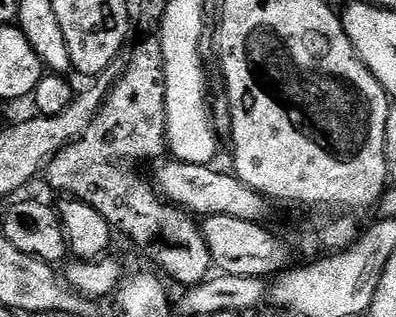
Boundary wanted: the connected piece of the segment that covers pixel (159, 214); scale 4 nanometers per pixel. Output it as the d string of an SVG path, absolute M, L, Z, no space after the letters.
M152 36L152 38L142 39L136 47L134 46L131 47L132 55L130 50L124 62L124 75L112 85L107 98L94 116L90 128L86 128L86 132L77 142L71 142L65 150L50 159L46 167L46 175L48 174L49 184L60 193L60 196L88 202L90 208L100 213L113 231L120 233L121 230L136 246L148 246L149 252L156 257L157 264L161 266L159 269L169 279L172 277L180 288L199 286L214 270L203 229L188 211L161 198L155 185L149 179L147 182L132 167L135 162L155 163L169 153L166 132L166 72L162 44L159 37Z

